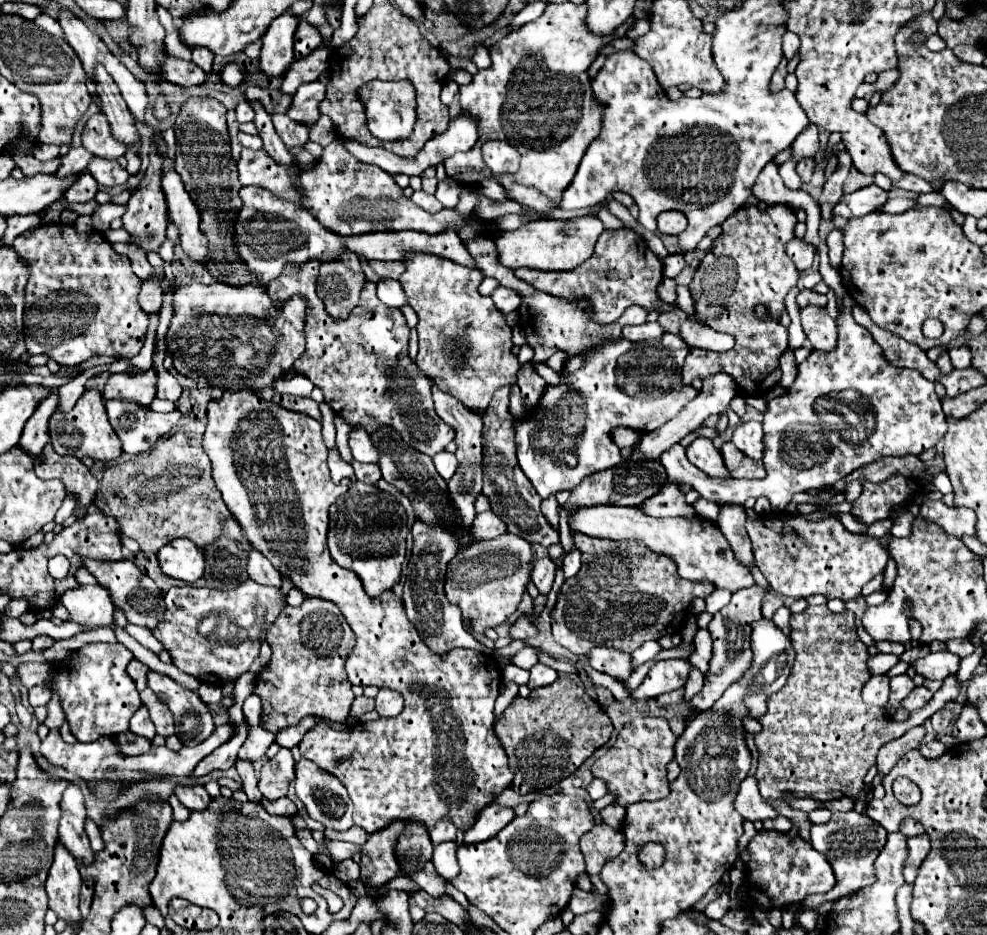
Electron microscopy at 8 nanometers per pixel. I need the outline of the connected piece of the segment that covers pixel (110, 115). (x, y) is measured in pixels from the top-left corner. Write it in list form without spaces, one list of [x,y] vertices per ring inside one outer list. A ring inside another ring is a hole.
[[[97,67],[95,81],[97,81],[97,93],[103,101],[103,111],[111,123],[113,137],[125,145],[135,145],[139,153],[139,135],[135,129],[135,119],[131,117],[115,81],[111,81],[111,75],[103,67]]]

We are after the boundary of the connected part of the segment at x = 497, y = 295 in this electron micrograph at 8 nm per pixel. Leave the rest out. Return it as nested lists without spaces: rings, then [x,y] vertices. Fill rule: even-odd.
[[[497,287],[491,295],[495,307],[499,307],[503,313],[509,311],[517,311],[519,309],[519,297],[515,293],[515,289],[505,289],[505,287]]]

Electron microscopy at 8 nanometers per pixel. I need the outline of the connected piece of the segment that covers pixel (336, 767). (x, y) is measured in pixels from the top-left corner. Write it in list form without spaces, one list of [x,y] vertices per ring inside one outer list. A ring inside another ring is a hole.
[[[243,389],[243,391],[225,391],[223,393],[223,399],[221,401],[211,401],[209,407],[207,407],[207,429],[205,429],[205,435],[203,435],[203,449],[205,453],[209,455],[211,459],[211,465],[213,465],[213,479],[215,479],[215,485],[217,489],[221,491],[223,495],[223,501],[227,503],[231,515],[239,521],[239,525],[245,529],[247,533],[247,539],[251,541],[251,545],[255,549],[259,549],[271,563],[273,567],[279,571],[279,573],[285,573],[291,577],[293,585],[297,585],[307,597],[325,597],[329,601],[333,601],[341,613],[345,615],[347,623],[351,625],[355,637],[357,637],[357,643],[355,643],[355,649],[349,653],[347,661],[345,661],[345,671],[347,671],[347,677],[349,677],[349,683],[351,685],[359,685],[359,687],[365,687],[365,685],[375,685],[375,687],[387,687],[387,689],[393,689],[397,693],[403,695],[405,699],[405,709],[401,715],[397,717],[383,717],[383,719],[377,719],[373,723],[357,723],[349,733],[341,733],[341,731],[335,731],[331,727],[325,727],[325,725],[317,725],[313,727],[309,733],[305,733],[303,741],[299,743],[299,751],[301,751],[301,757],[309,759],[309,761],[315,761],[321,769],[327,769],[329,773],[333,773],[335,777],[339,777],[339,781],[347,787],[349,791],[349,797],[355,805],[355,811],[353,811],[353,819],[355,819],[355,825],[363,827],[367,833],[375,833],[383,827],[387,827],[391,821],[395,819],[403,819],[405,823],[411,823],[411,821],[419,821],[423,823],[427,829],[431,829],[431,825],[435,825],[437,821],[441,819],[449,819],[449,821],[455,821],[455,825],[459,829],[469,829],[475,821],[475,815],[477,811],[481,811],[485,805],[489,805],[503,789],[507,789],[513,781],[513,773],[509,771],[509,765],[507,765],[507,755],[503,751],[503,745],[501,741],[495,737],[495,731],[493,731],[493,725],[495,725],[495,717],[493,717],[493,703],[499,695],[499,685],[501,685],[501,671],[497,667],[497,663],[493,659],[489,661],[481,661],[481,653],[475,653],[471,649],[453,649],[449,653],[433,653],[427,649],[427,645],[421,641],[421,637],[415,633],[415,627],[411,625],[411,621],[407,619],[405,615],[405,607],[403,607],[403,601],[399,597],[395,597],[393,591],[387,591],[383,593],[379,599],[371,599],[367,597],[367,593],[363,591],[363,585],[359,581],[359,577],[355,577],[355,573],[351,573],[349,569],[343,569],[339,565],[335,565],[335,561],[331,561],[331,555],[327,553],[327,525],[329,525],[329,505],[337,501],[337,497],[341,497],[349,485],[351,485],[351,479],[341,479],[339,483],[333,483],[331,475],[329,475],[329,467],[327,467],[327,447],[323,443],[323,437],[321,437],[321,423],[315,421],[313,417],[307,417],[303,413],[295,413],[295,411],[287,411],[279,405],[275,405],[273,401],[265,401],[261,393],[257,391],[251,391],[251,389]]]

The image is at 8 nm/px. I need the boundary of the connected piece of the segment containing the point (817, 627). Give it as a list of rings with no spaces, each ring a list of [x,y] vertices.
[[[827,605],[807,607],[803,613],[791,615],[791,643],[796,651],[797,659],[791,669],[791,675],[781,691],[769,697],[767,713],[759,719],[763,731],[755,735],[757,749],[759,749],[759,767],[757,767],[757,781],[759,791],[765,799],[783,799],[783,791],[791,791],[797,797],[813,797],[813,799],[839,799],[839,797],[857,797],[863,789],[863,777],[875,765],[877,751],[901,737],[907,729],[923,725],[933,713],[941,711],[947,703],[955,701],[961,683],[957,675],[951,675],[943,681],[941,689],[933,695],[927,707],[913,711],[905,723],[893,721],[881,707],[869,707],[861,701],[861,687],[871,677],[867,669],[869,651],[867,645],[857,637],[855,615],[851,611],[845,613],[831,613]]]

